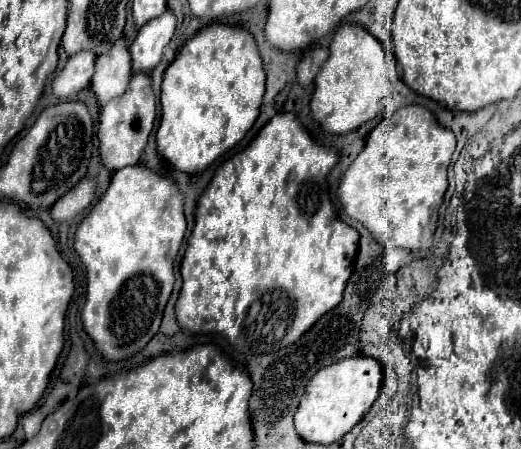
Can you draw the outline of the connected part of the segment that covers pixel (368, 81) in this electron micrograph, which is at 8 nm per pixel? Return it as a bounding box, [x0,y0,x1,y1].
[310,23,392,135]

